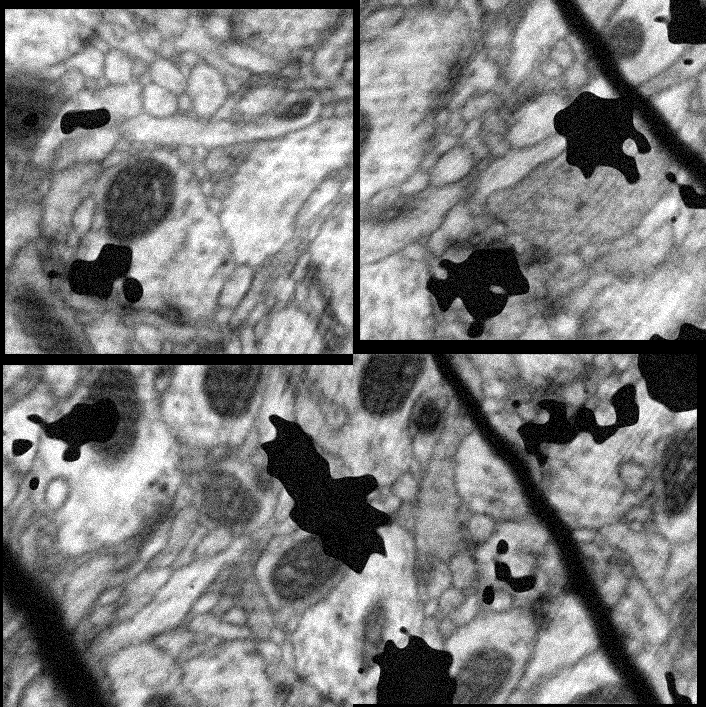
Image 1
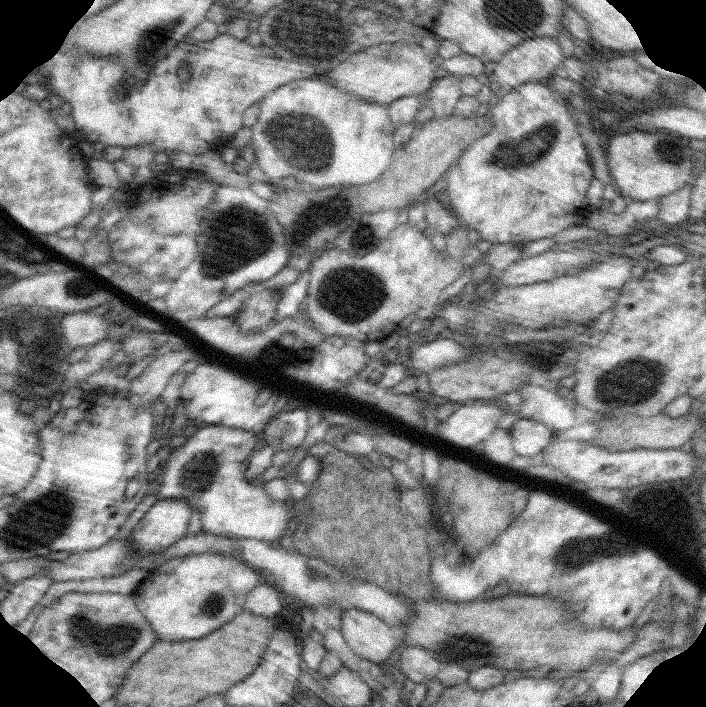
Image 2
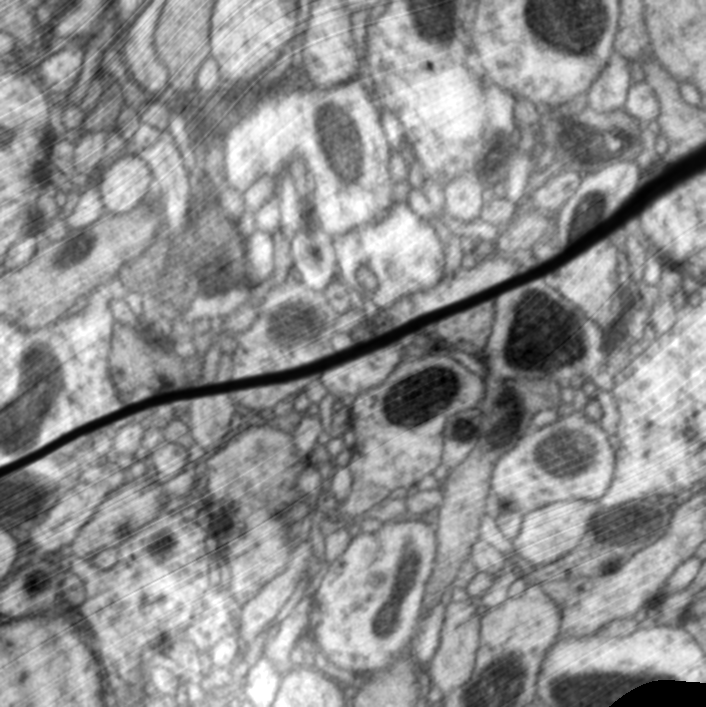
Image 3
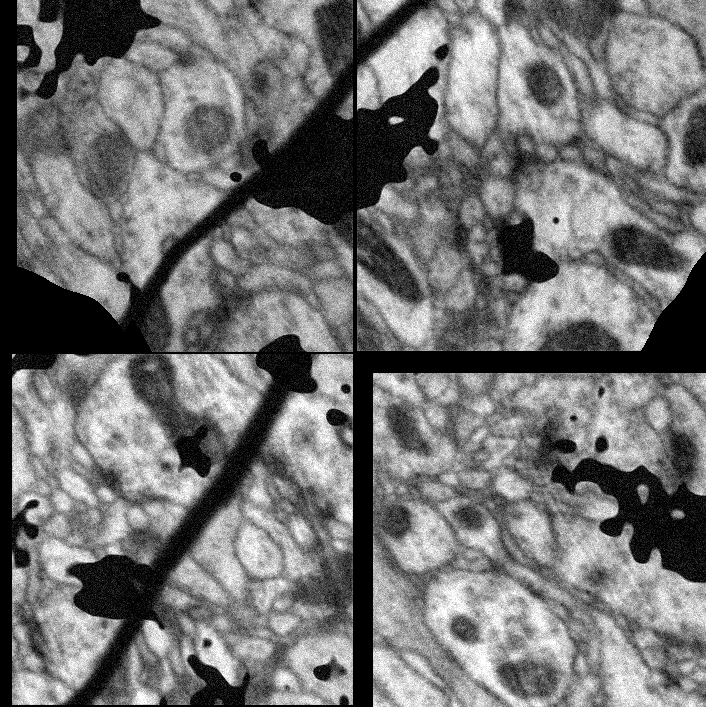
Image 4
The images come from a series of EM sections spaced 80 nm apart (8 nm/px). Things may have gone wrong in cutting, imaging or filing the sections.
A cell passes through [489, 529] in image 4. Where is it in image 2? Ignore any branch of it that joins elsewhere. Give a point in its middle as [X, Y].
[673, 208]

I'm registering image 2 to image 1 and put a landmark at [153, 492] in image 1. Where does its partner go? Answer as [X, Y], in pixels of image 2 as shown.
[82, 424]

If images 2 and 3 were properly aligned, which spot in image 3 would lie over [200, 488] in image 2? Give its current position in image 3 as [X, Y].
[323, 124]

